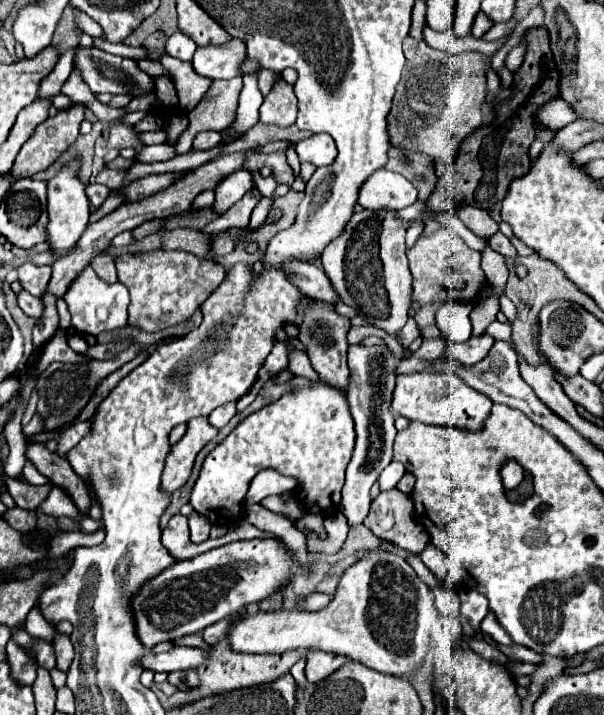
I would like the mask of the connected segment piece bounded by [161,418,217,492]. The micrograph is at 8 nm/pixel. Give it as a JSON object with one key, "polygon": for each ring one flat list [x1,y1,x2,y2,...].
{"polygon":[[195,418,193,422,187,424,187,434,171,448,167,456,167,464,161,478,163,488,167,492,179,490,181,486,185,486,185,482,191,476,195,456,215,436,217,436,217,428,209,426,207,418]]}

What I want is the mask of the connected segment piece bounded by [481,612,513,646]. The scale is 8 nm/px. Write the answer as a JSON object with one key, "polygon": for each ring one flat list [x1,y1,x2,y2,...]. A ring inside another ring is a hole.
{"polygon":[[489,612,489,614,485,616,485,620,481,622,481,630,487,632,495,642,499,642,499,644,503,644,503,646,511,646,511,644,513,644,511,636,499,626,499,622,497,622,495,616,493,616,493,612]]}

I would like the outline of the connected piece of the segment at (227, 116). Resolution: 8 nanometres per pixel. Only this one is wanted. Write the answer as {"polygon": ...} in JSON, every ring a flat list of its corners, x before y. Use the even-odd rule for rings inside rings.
{"polygon":[[241,76,231,80,215,80,209,88,209,96,205,96,191,112,189,112,189,128,181,134,175,144,175,154,191,152,193,138,203,130,225,130,235,120,237,100,241,92]]}

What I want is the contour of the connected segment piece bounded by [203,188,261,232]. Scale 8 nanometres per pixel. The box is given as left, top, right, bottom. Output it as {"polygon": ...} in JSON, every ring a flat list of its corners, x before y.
{"polygon":[[253,188,245,198,241,198,237,204,233,204,217,220,209,222,203,230,205,232,221,232,221,230,227,230,227,228,233,228,233,226,237,226,237,228,247,226,251,212,253,212,253,208,257,206,259,200,261,200,261,194,257,192,257,188]]}

